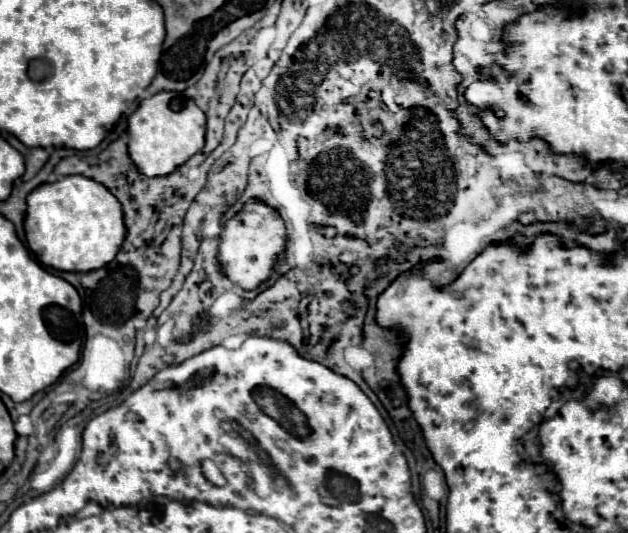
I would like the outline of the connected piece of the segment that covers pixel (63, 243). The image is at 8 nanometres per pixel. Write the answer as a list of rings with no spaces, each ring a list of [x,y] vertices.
[[[64,176],[30,192],[24,230],[36,260],[64,272],[90,272],[106,266],[114,260],[126,236],[120,202],[106,186],[86,176]]]

